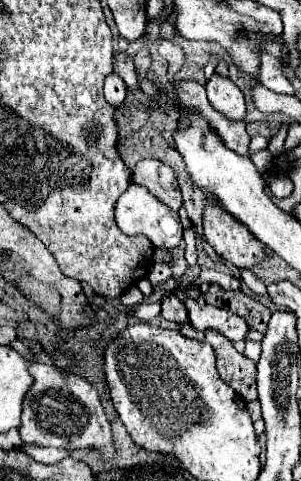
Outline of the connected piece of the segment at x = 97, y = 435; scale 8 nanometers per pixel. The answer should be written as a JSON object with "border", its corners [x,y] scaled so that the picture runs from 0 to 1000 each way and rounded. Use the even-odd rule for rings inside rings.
{"border":[[[103,755],[96,775],[110,784],[110,800],[96,805],[76,830],[76,863],[70,863],[70,913],[83,925],[130,929],[189,929],[216,938],[249,933],[316,933],[336,954],[362,963],[382,950],[382,925],[369,904],[369,884],[336,846],[329,817],[316,805],[262,780],[209,780],[176,759]]]}

